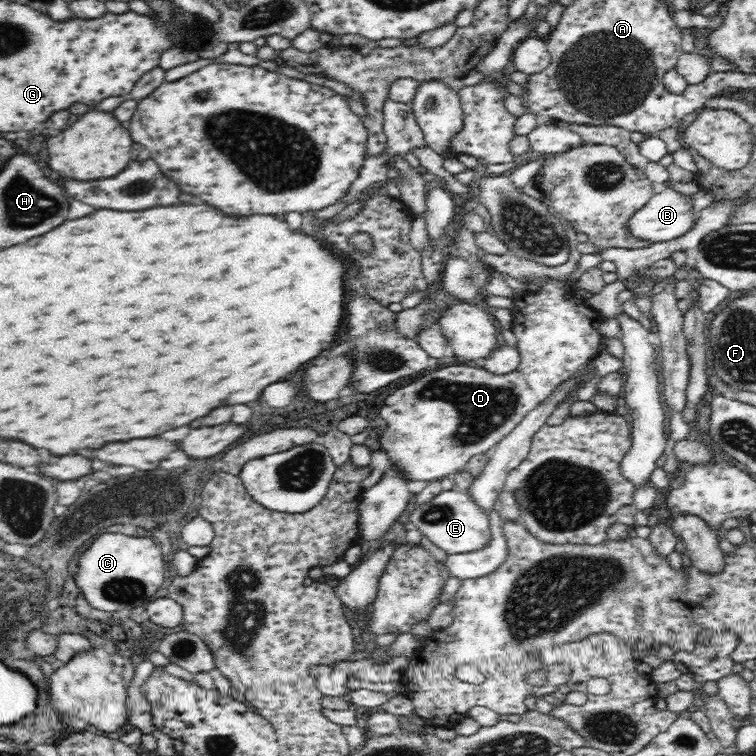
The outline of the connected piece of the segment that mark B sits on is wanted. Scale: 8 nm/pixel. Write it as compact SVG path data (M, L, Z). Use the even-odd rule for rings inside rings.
M670 187L659 194L653 194L648 202L634 212L634 216L626 221L626 233L638 240L646 240L646 243L669 242L669 240L683 236L692 228L699 219L699 214L691 211L689 197L672 191Z

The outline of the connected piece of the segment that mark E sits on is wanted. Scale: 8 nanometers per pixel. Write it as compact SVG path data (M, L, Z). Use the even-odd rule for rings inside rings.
M456 488L443 490L430 502L416 504L409 514L409 521L430 542L449 555L478 550L490 540L489 515L479 508L466 492Z

